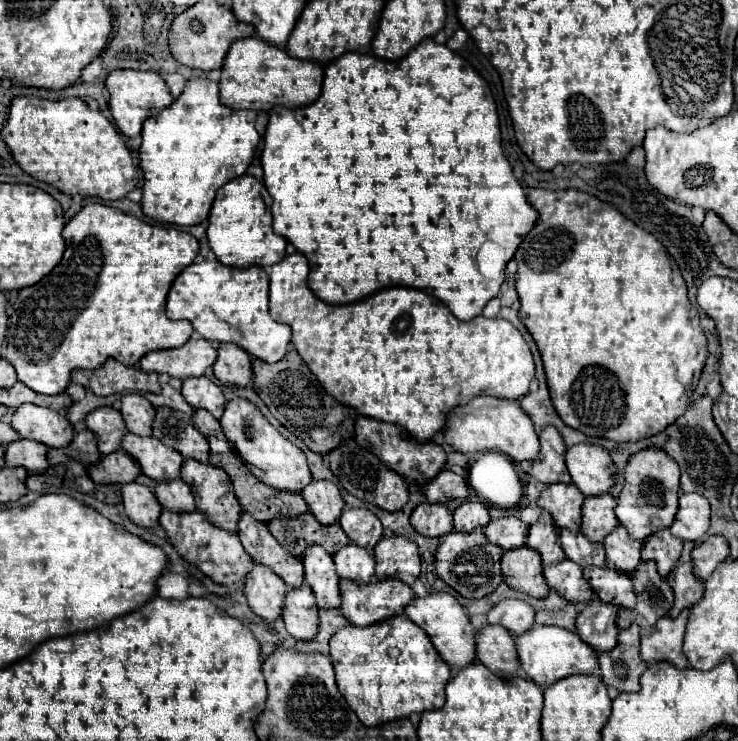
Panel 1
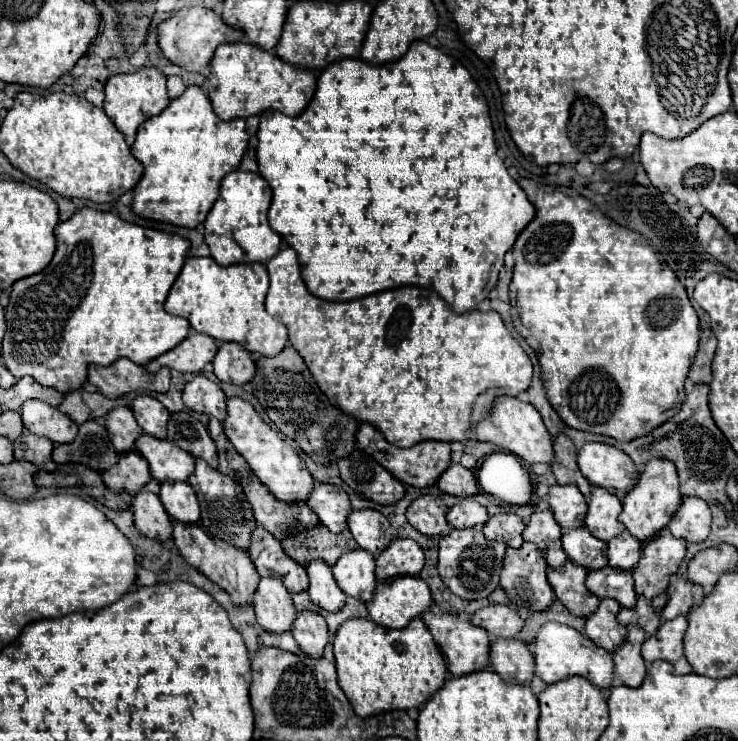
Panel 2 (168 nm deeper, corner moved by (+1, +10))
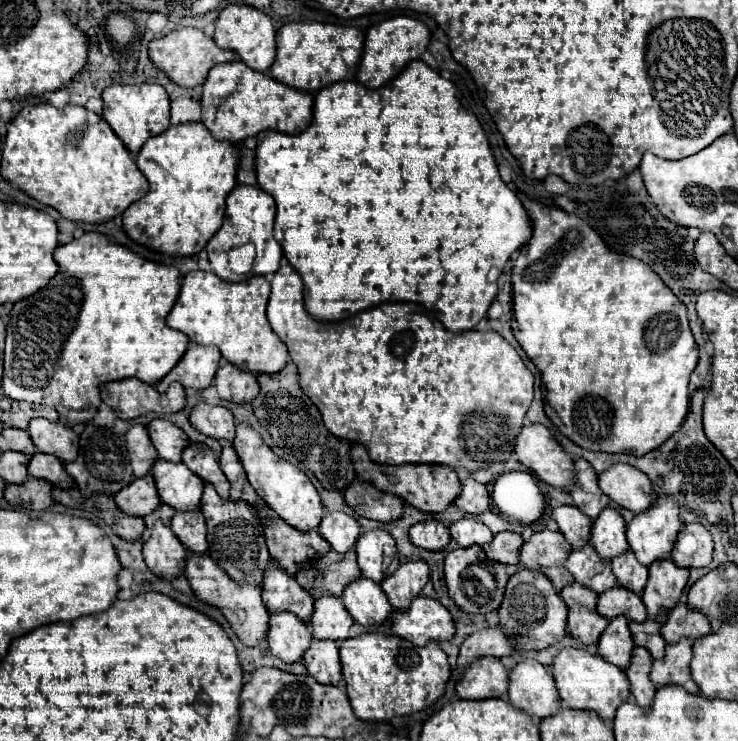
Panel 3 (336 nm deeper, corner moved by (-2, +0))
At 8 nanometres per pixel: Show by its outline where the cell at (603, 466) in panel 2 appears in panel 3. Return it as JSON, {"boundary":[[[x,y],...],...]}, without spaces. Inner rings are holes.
{"boundary":[[[615,464],[607,472],[599,474],[599,486],[613,502],[633,514],[647,512],[655,502],[653,484],[647,474],[629,464]]]}

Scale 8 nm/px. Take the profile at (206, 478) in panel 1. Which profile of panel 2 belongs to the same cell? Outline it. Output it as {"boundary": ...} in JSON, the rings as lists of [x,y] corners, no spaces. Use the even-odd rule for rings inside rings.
{"boundary":[[[196,460],[194,472],[188,478],[188,482],[192,484],[192,488],[196,490],[196,494],[200,498],[200,508],[202,508],[200,526],[210,536],[222,538],[222,540],[226,540],[230,544],[236,544],[236,546],[248,550],[248,546],[250,546],[250,534],[256,528],[256,522],[254,522],[252,506],[248,504],[242,486],[236,484],[236,480],[228,478],[226,474],[222,474],[220,470],[208,466],[208,462],[200,462],[200,460]]]}

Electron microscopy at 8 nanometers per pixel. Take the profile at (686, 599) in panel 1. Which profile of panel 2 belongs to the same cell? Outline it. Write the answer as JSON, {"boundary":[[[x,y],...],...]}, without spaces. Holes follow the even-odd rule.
{"boundary":[[[672,574],[670,586],[668,586],[668,604],[662,610],[662,620],[672,620],[676,616],[686,616],[692,606],[702,602],[704,598],[703,588],[692,587],[692,582],[686,576]]]}

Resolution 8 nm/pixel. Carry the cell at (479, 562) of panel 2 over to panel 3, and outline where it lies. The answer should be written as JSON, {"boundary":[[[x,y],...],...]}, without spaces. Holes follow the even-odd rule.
{"boundary":[[[471,546],[471,548],[457,548],[449,552],[445,558],[445,584],[449,596],[455,600],[455,604],[469,612],[469,614],[487,614],[499,608],[505,586],[509,576],[513,576],[519,570],[519,566],[509,566],[509,564],[499,564],[491,562],[481,546]]]}

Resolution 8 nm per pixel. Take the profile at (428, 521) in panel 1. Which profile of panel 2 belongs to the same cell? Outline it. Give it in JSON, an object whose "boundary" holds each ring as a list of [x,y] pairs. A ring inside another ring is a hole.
{"boundary":[[[424,494],[408,506],[406,518],[418,532],[426,536],[444,536],[450,530],[446,522],[446,512],[448,506],[440,496]]]}

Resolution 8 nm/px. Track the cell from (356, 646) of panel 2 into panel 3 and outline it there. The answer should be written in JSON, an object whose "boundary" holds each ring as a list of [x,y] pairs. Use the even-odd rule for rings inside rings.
{"boundary":[[[365,632],[357,638],[347,638],[339,652],[349,702],[361,720],[383,722],[431,708],[445,694],[451,678],[451,666],[439,642],[419,648],[393,634]]]}

